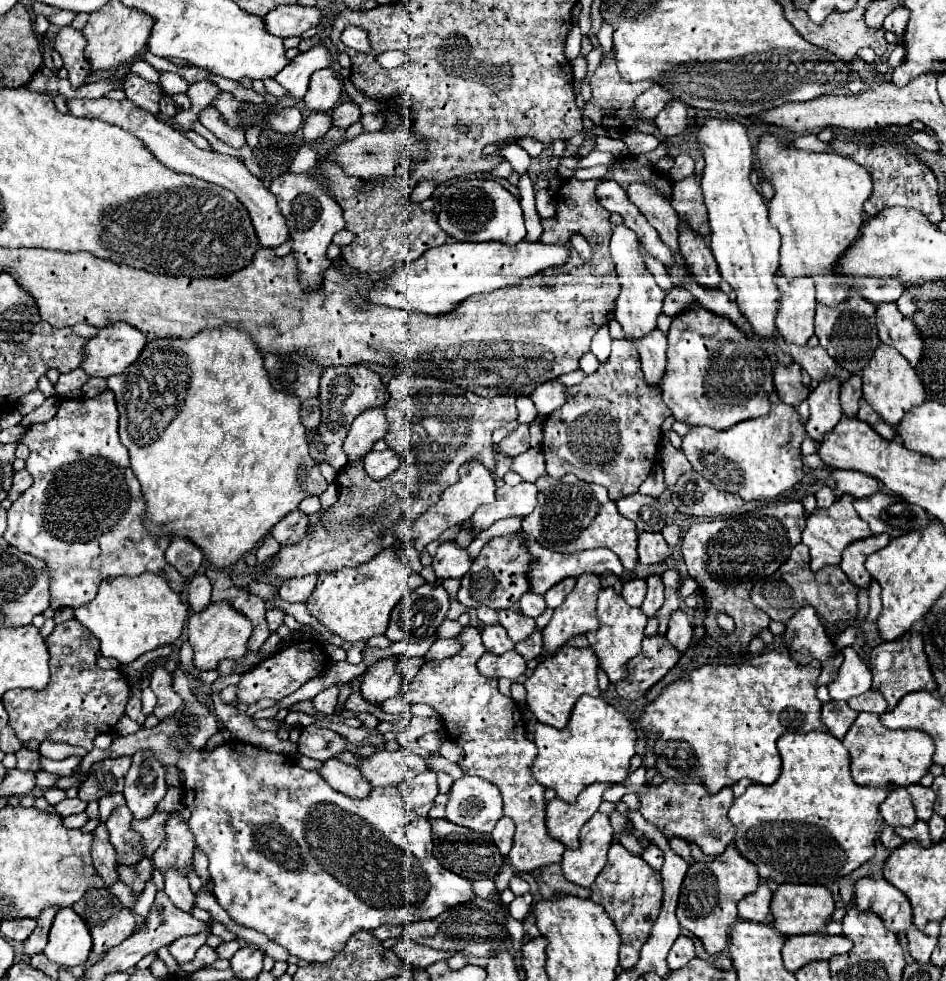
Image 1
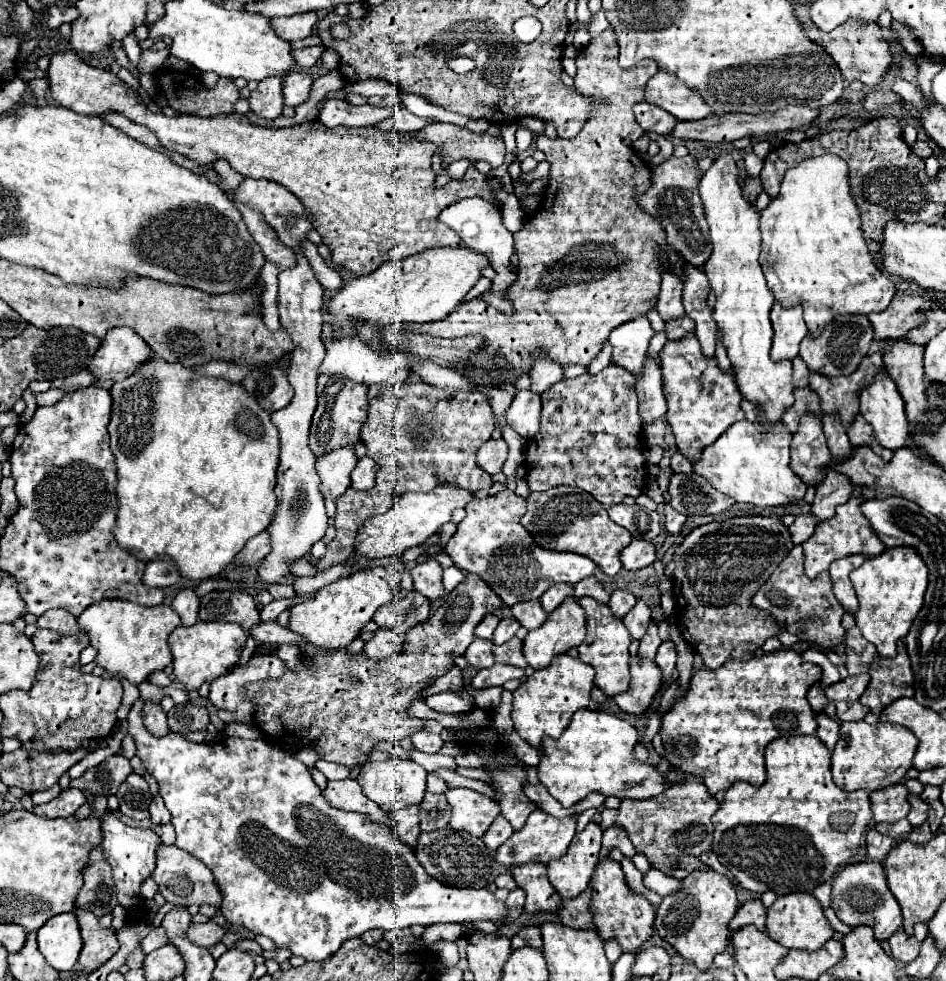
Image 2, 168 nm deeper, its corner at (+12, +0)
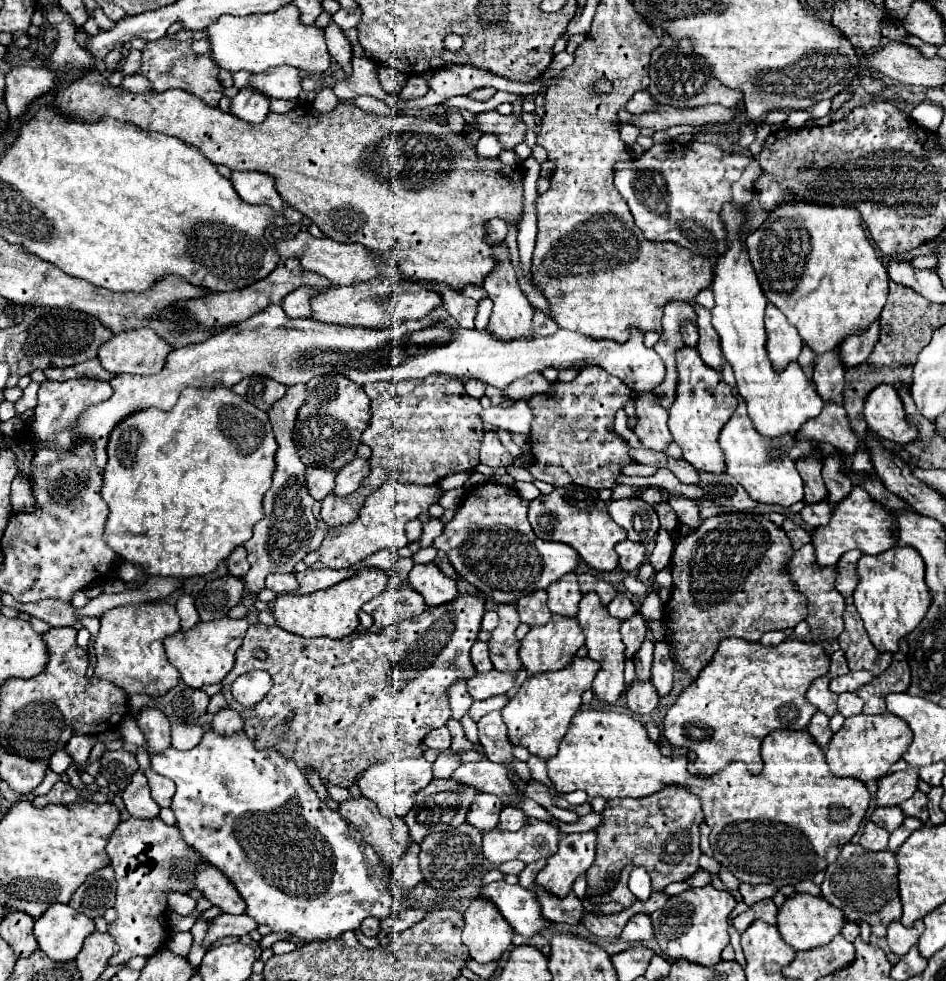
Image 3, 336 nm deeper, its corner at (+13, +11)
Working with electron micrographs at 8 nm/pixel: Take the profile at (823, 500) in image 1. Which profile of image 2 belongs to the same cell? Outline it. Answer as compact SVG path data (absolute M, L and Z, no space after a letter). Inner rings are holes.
M812 513L798 515L796 521L788 527L790 537L792 537L792 543L794 545L802 545L804 541L808 541L810 535L814 533L814 527L816 527L816 519L812 517Z

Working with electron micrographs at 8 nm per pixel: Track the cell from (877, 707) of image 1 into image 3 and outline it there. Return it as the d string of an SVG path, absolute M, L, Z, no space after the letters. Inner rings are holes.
M845 692L845 694L839 694L839 700L837 700L837 710L847 718L847 716L855 716L859 714L863 708L863 700L853 694L853 692Z

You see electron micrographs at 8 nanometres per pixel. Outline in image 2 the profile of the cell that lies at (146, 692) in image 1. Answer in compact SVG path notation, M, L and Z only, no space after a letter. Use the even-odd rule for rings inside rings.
M138 699L134 703L134 707L130 709L130 715L126 719L128 721L128 735L136 743L136 755L140 757L142 765L158 781L160 795L162 795L166 807L172 813L172 825L174 825L176 835L178 835L174 845L182 851L188 851L196 859L200 859L214 873L214 879L216 879L216 883L220 887L220 893L222 893L220 911L230 923L244 925L254 935L264 935L264 937L272 939L278 947L286 947L286 949L292 951L292 955L300 955L306 961L324 961L326 957L334 955L346 939L360 937L362 933L366 933L370 929L388 931L388 929L404 929L404 927L412 927L412 925L428 927L432 923L464 923L464 921L480 921L480 919L504 925L508 921L506 901L498 901L494 897L494 893L490 893L488 889L456 889L456 887L446 887L446 885L438 883L436 879L426 875L422 865L416 861L416 855L412 853L412 849L408 849L408 845L402 845L394 831L380 829L380 825L372 825L370 821L364 821L364 817L360 817L360 813L348 813L348 811L332 809L328 805L328 801L324 799L324 795L320 793L318 785L312 781L308 767L302 761L298 761L296 757L292 757L290 753L286 753L284 749L280 749L276 745L270 745L264 739L254 739L252 741L252 739L224 737L216 743L190 743L190 741L184 741L176 733L170 733L168 737L158 739L158 737L152 737L144 729L142 703L144 701Z

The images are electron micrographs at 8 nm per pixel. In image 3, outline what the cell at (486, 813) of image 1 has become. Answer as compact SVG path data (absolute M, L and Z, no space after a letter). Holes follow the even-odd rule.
M477 792L475 802L471 804L471 810L467 812L467 822L481 832L493 830L499 822L499 812L503 808L503 802L499 796L487 794L487 792Z

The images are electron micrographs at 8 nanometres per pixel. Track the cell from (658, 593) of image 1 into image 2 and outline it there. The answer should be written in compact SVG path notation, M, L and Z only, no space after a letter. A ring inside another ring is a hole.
M638 599L636 605L634 605L634 609L622 619L624 625L626 625L626 629L630 631L632 639L640 641L644 637L648 625L650 625L650 613L652 613L650 607L642 599Z

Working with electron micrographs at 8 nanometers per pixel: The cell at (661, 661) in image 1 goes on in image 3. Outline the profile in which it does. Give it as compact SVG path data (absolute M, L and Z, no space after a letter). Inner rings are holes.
M635 678L629 686L629 690L625 692L625 700L627 700L627 706L635 714L649 714L657 706L659 694L649 680Z

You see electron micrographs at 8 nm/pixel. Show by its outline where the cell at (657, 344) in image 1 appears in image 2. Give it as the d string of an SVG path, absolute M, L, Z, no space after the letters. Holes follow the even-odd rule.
M648 357L648 369L644 369L644 377L638 377L636 381L636 393L638 393L638 413L644 427L666 415L662 373L660 367L650 357Z

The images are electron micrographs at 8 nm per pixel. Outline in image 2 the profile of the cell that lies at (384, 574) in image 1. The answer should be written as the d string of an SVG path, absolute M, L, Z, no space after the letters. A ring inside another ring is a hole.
M374 567L366 571L358 571L350 577L338 579L320 591L316 591L314 599L300 603L290 609L288 629L296 635L302 635L314 647L326 649L344 649L348 647L364 629L364 625L372 619L378 607L392 601L394 593L388 585L384 567Z

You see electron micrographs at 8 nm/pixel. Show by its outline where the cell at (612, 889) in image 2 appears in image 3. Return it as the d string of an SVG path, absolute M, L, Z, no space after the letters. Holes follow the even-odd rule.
M639 912L629 918L627 926L621 932L621 940L625 942L647 942L653 938L653 924L647 912Z

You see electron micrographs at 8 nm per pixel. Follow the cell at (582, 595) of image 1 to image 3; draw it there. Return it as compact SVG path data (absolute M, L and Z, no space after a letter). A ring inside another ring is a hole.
M553 614L551 622L547 622L545 626L533 626L527 632L527 636L521 640L519 658L527 668L529 676L537 672L547 672L547 670L559 670L559 668L565 668L567 662L571 662L571 658L583 646L583 642L585 642L585 636L577 618L559 618L559 614Z

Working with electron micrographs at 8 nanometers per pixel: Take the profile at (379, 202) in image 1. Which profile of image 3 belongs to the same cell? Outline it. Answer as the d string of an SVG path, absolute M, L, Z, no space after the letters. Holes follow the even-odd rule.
M89 70L85 72L83 76L71 80L65 88L61 88L55 96L55 106L69 114L69 116L75 116L75 118L81 118L81 120L87 120L87 122L95 122L97 118L105 118L105 116L111 116L111 118L117 118L117 120L123 120L123 122L131 122L131 124L137 124L141 130L149 130L149 132L163 132L167 136L175 136L179 140L183 140L185 144L191 144L195 146L209 162L213 164L225 164L229 166L231 170L257 170L257 172L265 172L269 176L275 178L277 182L277 190L279 194L283 196L285 202L289 202L289 206L293 206L295 210L299 210L301 214L309 216L313 220L313 224L317 224L323 234L327 238L333 238L337 242L359 242L363 244L367 250L371 250L373 254L379 254L379 258L383 258L383 262L391 262L395 266L399 266L403 270L403 274L407 274L409 278L413 280L429 280L429 282L445 282L447 286L451 288L463 288L465 284L481 284L483 278L493 270L495 262L491 258L491 246L485 242L485 232L483 232L483 222L491 220L491 218L503 218L505 222L519 222L521 220L521 214L523 214L523 168L511 168L511 166L505 166L499 162L499 158L477 158L475 156L475 148L467 146L463 142L463 136L461 134L455 134L451 132L449 124L441 126L437 122L431 122L431 120L419 120L419 118L407 118L407 116L383 116L383 114L373 114L373 112L365 112L361 108L357 108L355 104L351 102L339 102L329 114L319 114L311 104L297 104L291 112L285 112L285 114L275 114L275 112L269 112L267 118L261 122L261 124L251 124L251 122L243 122L241 118L235 118L233 114L229 112L221 112L219 108L213 108L213 106L207 106L201 98L195 98L193 94L185 92L185 90L167 90L163 94L157 94L157 92L143 92L141 96L139 94L133 94L129 90L119 90L119 88L113 88L107 80L107 76L99 70ZM385 164L411 164L411 166L421 166L421 164L451 164L451 170L445 170L445 172L433 172L431 176L423 176L419 172L413 172L413 170L401 170L401 174L397 178L385 178Z

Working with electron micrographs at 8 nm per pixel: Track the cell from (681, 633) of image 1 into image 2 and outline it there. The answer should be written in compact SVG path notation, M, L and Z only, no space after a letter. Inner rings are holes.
M664 641L660 647L658 647L658 653L656 653L656 659L654 663L658 665L660 673L662 673L662 683L666 685L674 675L674 667L676 667L676 649L674 649L674 643L672 641Z

